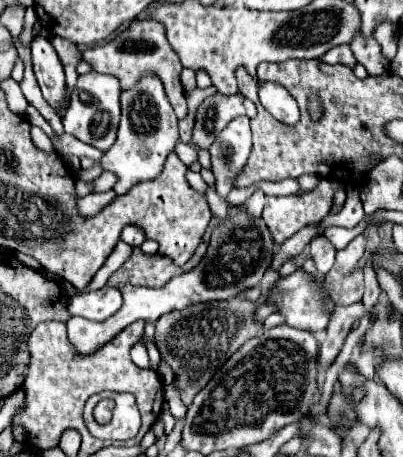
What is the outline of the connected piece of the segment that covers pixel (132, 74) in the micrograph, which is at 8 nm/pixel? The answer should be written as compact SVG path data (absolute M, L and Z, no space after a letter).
M132 20L130 26L124 32L120 32L120 36L116 36L114 40L110 40L108 44L86 48L82 52L82 60L88 62L94 72L116 76L120 80L120 86L124 90L132 88L136 84L136 80L142 74L146 74L146 72L152 72L152 74L160 76L166 96L170 100L176 116L178 118L186 116L186 110L188 110L186 108L186 96L184 96L184 90L182 90L182 84L180 84L182 64L180 64L180 58L176 56L174 48L168 44L166 30L162 28L160 22L156 22L156 20L146 20L146 22Z

